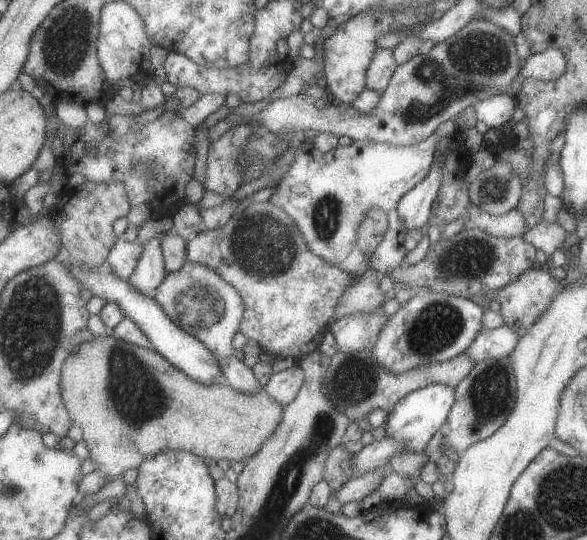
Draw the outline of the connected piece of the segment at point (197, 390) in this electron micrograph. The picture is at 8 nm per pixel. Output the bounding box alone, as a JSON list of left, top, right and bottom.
[63,335,285,483]

